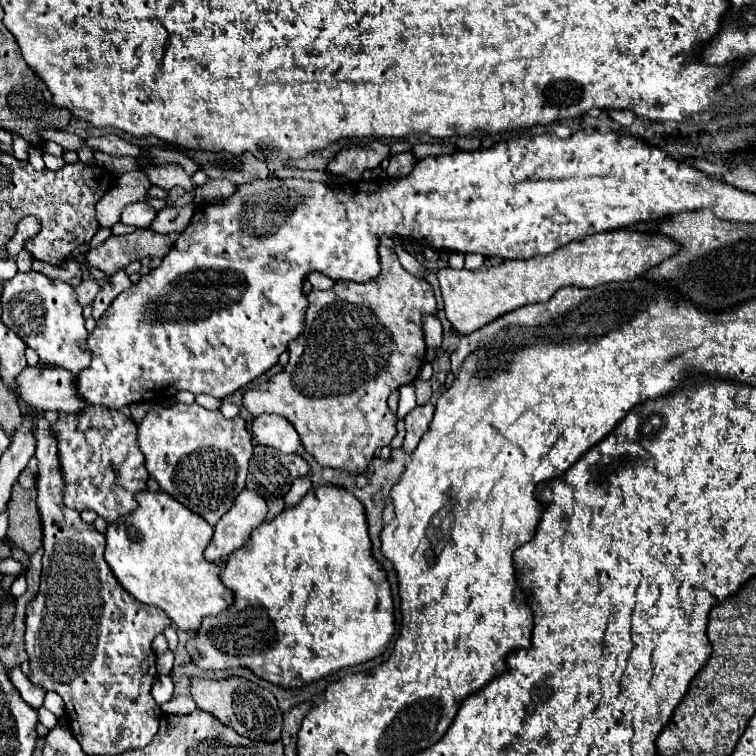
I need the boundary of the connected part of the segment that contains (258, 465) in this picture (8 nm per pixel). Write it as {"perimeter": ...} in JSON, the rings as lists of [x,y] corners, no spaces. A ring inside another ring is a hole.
{"perimeter":[[[256,445],[246,487],[260,493],[264,499],[284,497],[290,491],[292,481],[306,475],[308,471],[310,467],[300,455],[286,455],[278,449]]]}

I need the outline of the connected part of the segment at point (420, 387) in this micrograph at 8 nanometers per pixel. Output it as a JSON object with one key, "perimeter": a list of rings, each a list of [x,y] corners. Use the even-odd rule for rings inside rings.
{"perimeter":[[[416,379],[416,397],[418,397],[418,405],[424,405],[430,401],[430,381]]]}

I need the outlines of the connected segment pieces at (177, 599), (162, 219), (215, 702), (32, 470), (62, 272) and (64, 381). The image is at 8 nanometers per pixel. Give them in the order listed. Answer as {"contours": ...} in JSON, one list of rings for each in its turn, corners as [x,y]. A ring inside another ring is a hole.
{"contours":[[[[144,489],[144,491],[136,493],[136,501],[138,501],[138,507],[130,515],[126,515],[106,527],[104,559],[106,559],[108,567],[112,569],[114,577],[118,579],[118,583],[132,597],[136,597],[140,603],[162,609],[178,629],[194,633],[200,627],[202,617],[216,615],[232,603],[232,591],[228,591],[220,581],[222,567],[204,559],[204,549],[206,549],[214,529],[202,517],[198,517],[194,511],[180,505],[176,499],[168,497],[166,491]]],[[[192,205],[166,207],[166,209],[156,213],[156,217],[148,229],[156,231],[156,233],[172,233],[172,231],[180,233],[188,225],[188,221],[192,219],[192,213],[194,213]]],[[[230,677],[228,681],[212,681],[212,679],[192,679],[192,699],[196,701],[200,711],[214,715],[220,723],[232,727],[238,735],[254,739],[254,741],[280,741],[282,735],[282,715],[276,703],[276,697],[256,683]]],[[[32,457],[30,463],[26,465],[26,469],[20,473],[18,483],[20,483],[24,489],[32,489],[32,487],[36,487],[36,477],[38,477],[38,459]]],[[[34,261],[34,263],[32,263],[32,269],[44,273],[44,275],[48,275],[50,279],[60,279],[60,281],[72,285],[72,287],[82,281],[82,271],[80,271],[80,267],[78,267],[76,261],[66,261],[66,263],[60,265],[60,267],[44,265],[44,263],[40,263],[40,261]]],[[[26,367],[20,371],[20,377],[16,377],[14,389],[20,401],[36,405],[42,411],[72,413],[84,409],[84,401],[80,401],[76,389],[72,389],[72,373],[62,367]]]]}

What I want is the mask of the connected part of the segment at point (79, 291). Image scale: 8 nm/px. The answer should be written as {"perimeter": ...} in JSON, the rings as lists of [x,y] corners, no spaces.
{"perimeter":[[[88,279],[88,281],[82,281],[78,287],[76,287],[76,295],[78,295],[78,303],[82,305],[82,307],[86,307],[86,305],[90,305],[92,301],[94,301],[94,297],[96,297],[96,293],[98,293],[98,283],[94,281],[94,279]]]}

